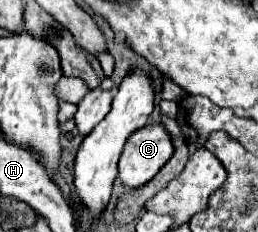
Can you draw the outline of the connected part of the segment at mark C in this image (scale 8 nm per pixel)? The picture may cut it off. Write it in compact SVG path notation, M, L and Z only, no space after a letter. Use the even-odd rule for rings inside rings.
M149 123L127 139L119 159L119 179L125 187L137 189L153 179L171 155L173 143L167 129L161 123Z

